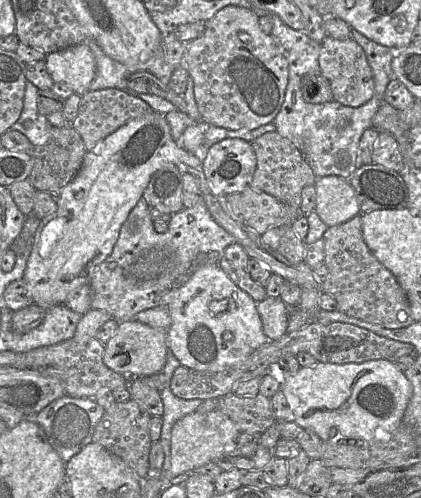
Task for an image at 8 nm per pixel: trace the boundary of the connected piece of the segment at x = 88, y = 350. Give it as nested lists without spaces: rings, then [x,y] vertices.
[[[73,338],[56,345],[40,347],[24,353],[25,369],[36,371],[44,376],[58,379],[66,394],[73,398],[94,398],[99,392],[125,388],[126,376],[109,369],[103,362],[105,345],[97,338],[79,343]]]

